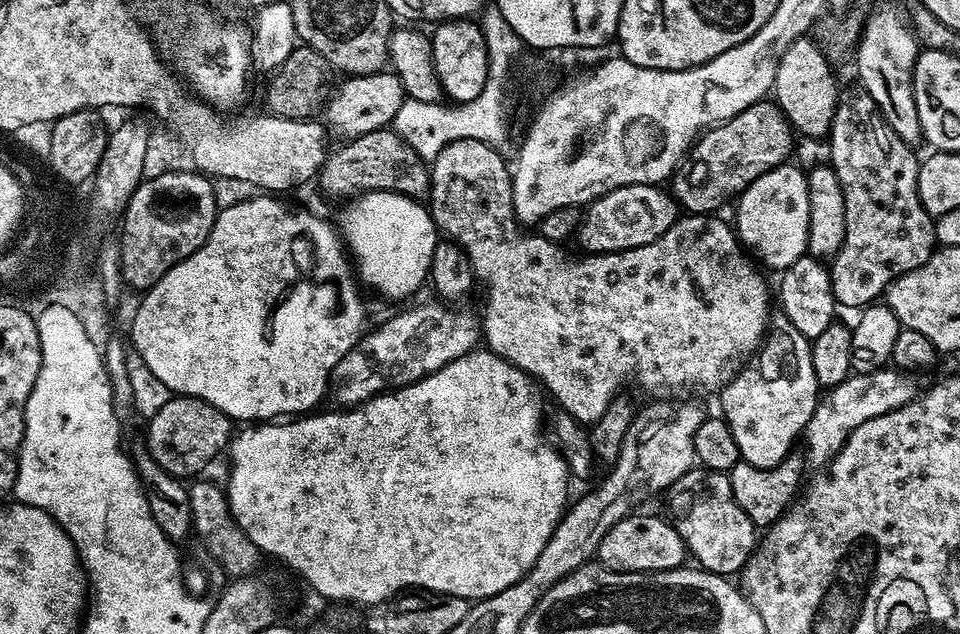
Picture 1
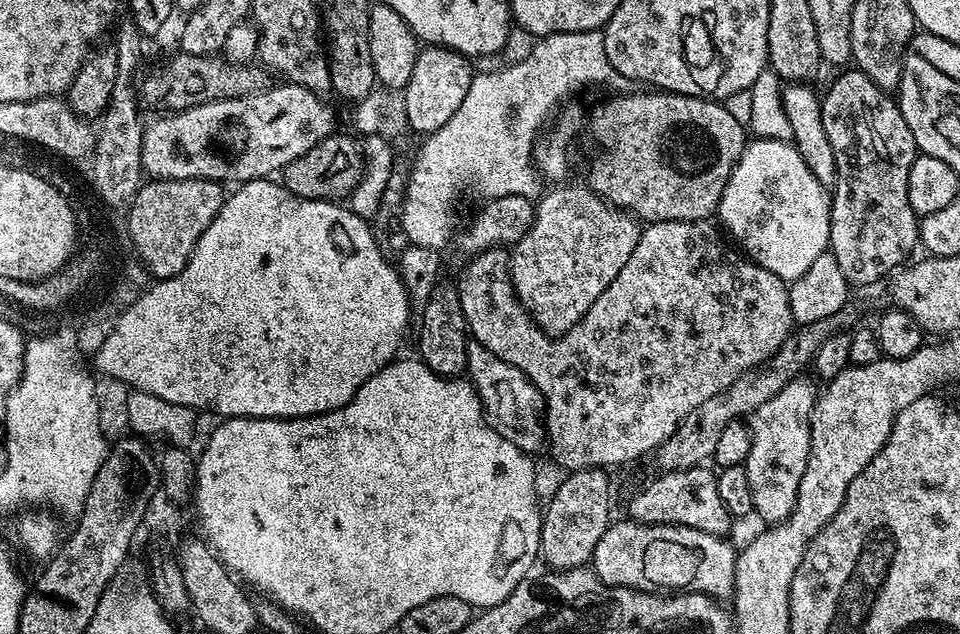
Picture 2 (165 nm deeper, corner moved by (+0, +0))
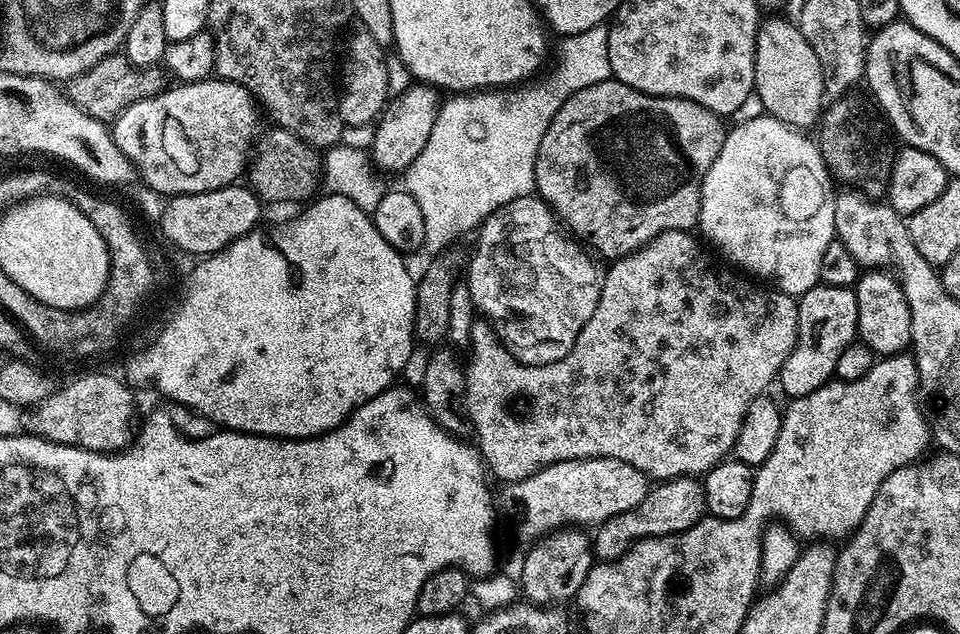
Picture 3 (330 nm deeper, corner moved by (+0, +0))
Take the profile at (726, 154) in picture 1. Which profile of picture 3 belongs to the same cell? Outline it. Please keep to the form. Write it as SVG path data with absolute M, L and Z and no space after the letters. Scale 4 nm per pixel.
M609 78L570 95L570 98L567 98L562 108L558 110L558 114L555 114L554 120L550 122L549 129L543 135L542 144L538 149L535 191L540 199L545 200L548 207L559 217L563 227L573 237L583 241L589 249L597 248L602 255L612 256L611 258L628 256L631 252L638 251L644 244L649 244L658 234L688 232L699 225L700 187L714 162L714 158L718 158L718 154L722 150L725 135L725 121L716 113L706 110L706 106L702 106L698 102L685 100L683 96L651 96L626 86L621 80Z

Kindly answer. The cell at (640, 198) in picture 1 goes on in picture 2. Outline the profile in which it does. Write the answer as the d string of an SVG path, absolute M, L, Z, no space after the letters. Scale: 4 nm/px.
M556 186L553 192L545 191L539 197L538 203L535 205L536 216L532 220L532 228L526 230L526 234L517 244L511 245L510 259L508 261L508 274L512 277L512 289L516 292L516 297L520 299L521 304L532 314L533 320L549 334L559 334L561 332L569 332L576 323L583 318L586 310L590 310L590 306L594 306L594 302L598 298L598 294L602 294L602 290L606 290L606 286L610 286L610 282L614 282L614 278L618 278L618 270L622 270L622 266L626 266L626 261L630 259L630 254L634 254L634 246L638 246L638 238L642 231L642 224L637 217L631 212L625 212L622 208L616 208L609 204L602 196L597 196L591 188L581 186L581 188L564 188L568 186Z

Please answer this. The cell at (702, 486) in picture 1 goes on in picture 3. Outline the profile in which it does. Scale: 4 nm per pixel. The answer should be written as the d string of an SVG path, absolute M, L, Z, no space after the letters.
M678 476L675 480L665 480L649 487L646 498L634 506L632 512L626 514L614 514L614 518L606 518L599 524L594 532L594 556L597 561L616 560L622 553L628 551L629 547L637 540L645 540L651 536L673 536L679 532L690 530L699 520L705 519L706 509L704 507L704 485L699 479L690 476Z

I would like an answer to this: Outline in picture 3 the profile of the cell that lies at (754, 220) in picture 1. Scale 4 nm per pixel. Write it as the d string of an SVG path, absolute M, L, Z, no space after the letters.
M757 114L729 127L722 150L718 158L714 158L700 187L698 225L699 231L704 231L703 239L708 239L729 260L729 265L737 264L732 266L745 268L740 270L749 277L759 278L797 298L820 283L822 254L826 254L836 240L834 206L837 193L832 192L834 181L828 174L817 141L807 140L804 136L807 135L803 131L778 122L767 114Z

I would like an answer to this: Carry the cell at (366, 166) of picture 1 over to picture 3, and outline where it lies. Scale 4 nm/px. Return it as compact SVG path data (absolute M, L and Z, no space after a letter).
M275 130L264 141L261 139L260 153L255 153L250 164L251 187L261 201L272 204L296 204L299 200L308 202L317 195L316 187L322 184L322 160L317 149L298 139L294 134Z

